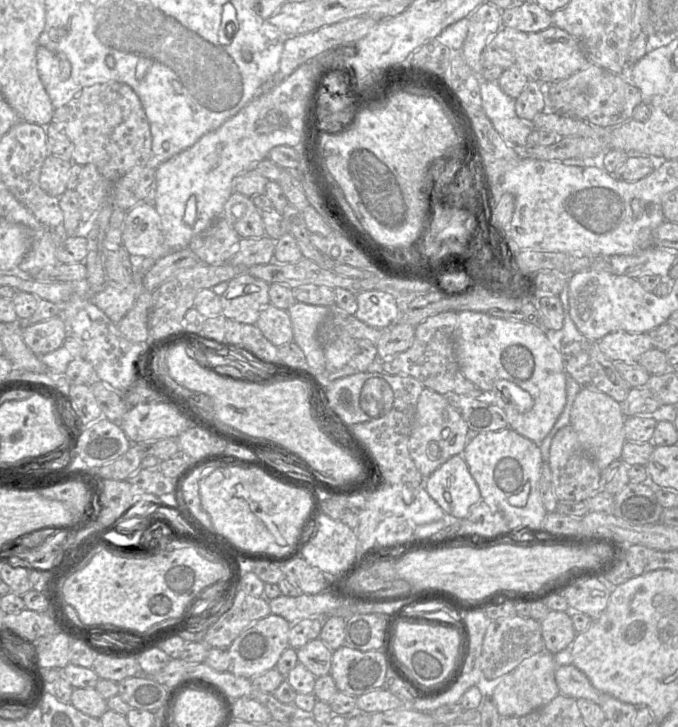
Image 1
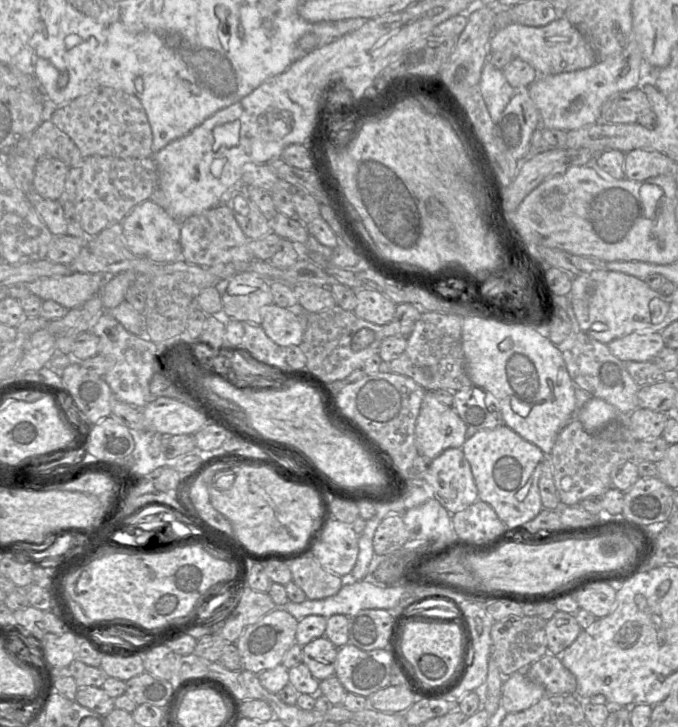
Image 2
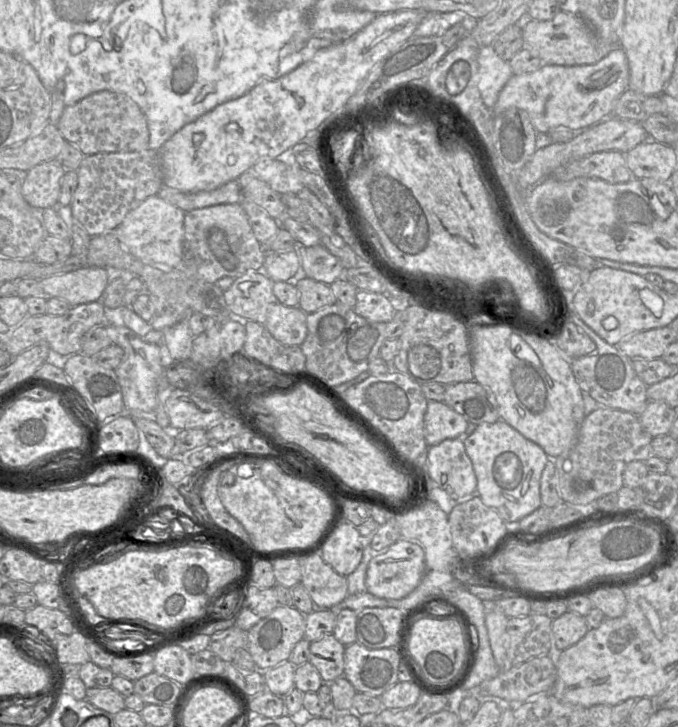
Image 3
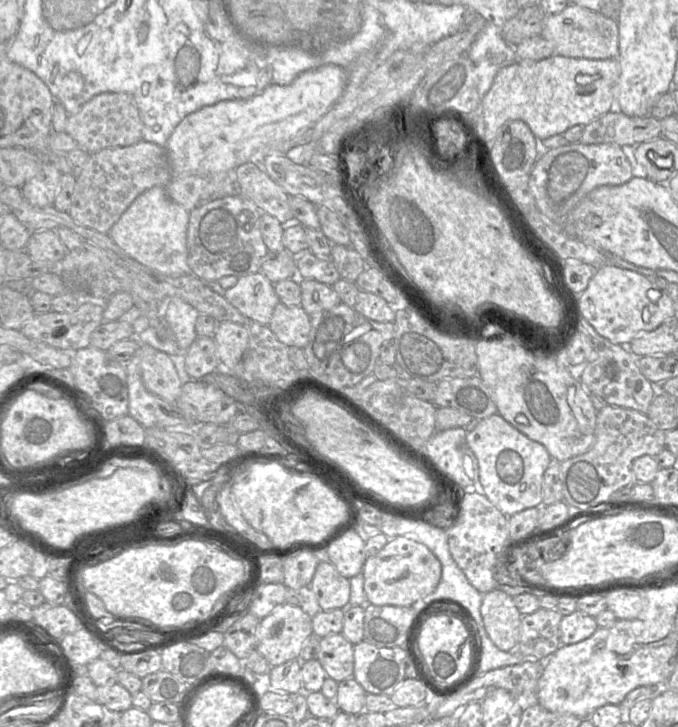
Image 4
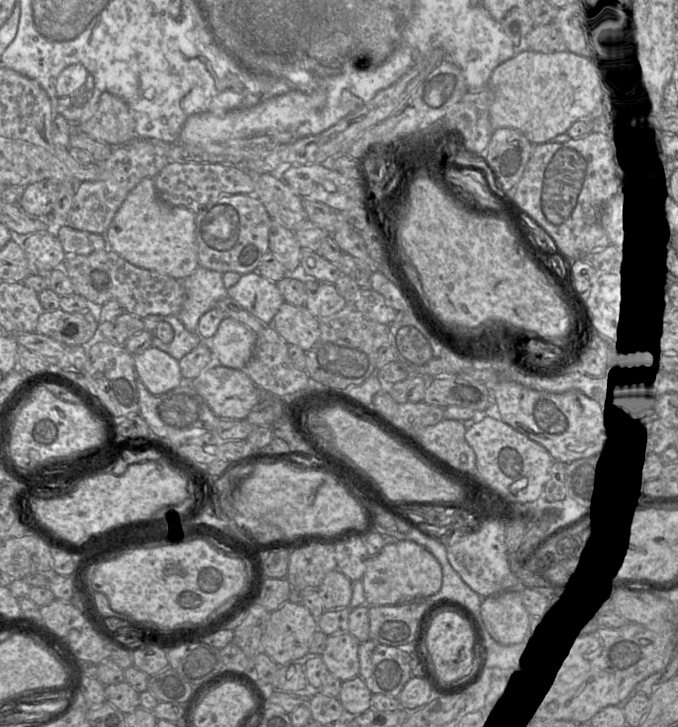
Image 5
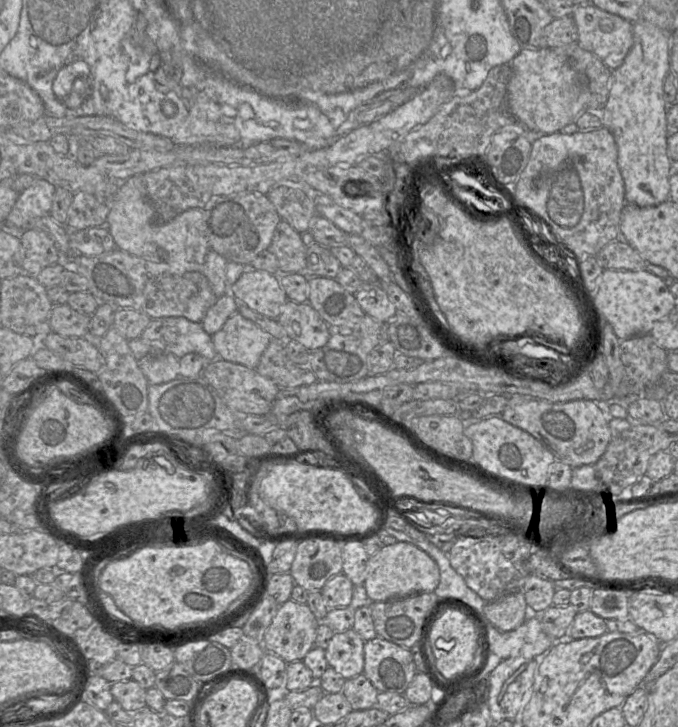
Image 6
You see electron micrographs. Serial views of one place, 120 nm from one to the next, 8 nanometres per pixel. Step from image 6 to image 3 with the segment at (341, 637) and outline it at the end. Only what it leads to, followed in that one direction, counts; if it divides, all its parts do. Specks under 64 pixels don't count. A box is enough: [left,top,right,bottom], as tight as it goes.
[309,634,345,682]

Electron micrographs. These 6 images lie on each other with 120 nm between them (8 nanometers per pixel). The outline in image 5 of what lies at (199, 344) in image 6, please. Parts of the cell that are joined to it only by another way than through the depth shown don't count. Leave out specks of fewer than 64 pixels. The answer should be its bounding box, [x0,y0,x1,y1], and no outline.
[152,315,202,360]

